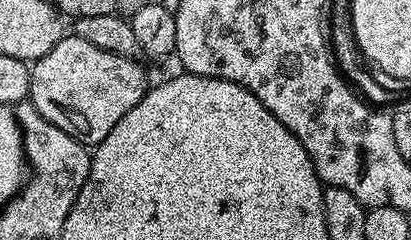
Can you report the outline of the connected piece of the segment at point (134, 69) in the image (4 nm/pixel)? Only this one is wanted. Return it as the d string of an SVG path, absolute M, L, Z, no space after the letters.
M65 35L62 36L59 43L55 43L55 47L51 47L51 51L47 51L47 55L43 55L39 60L32 62L28 100L32 101L35 111L39 111L39 115L43 115L43 119L47 119L47 123L55 123L55 127L67 131L67 135L71 135L76 141L81 142L82 145L95 147L100 141L107 139L111 127L115 127L115 123L119 123L119 119L123 119L123 115L127 115L127 111L131 111L131 107L135 107L135 103L139 103L139 99L143 99L147 82L145 82L145 69L140 65L141 63L140 60L131 57L120 57L111 51L102 51L99 47L94 47L93 44L87 43L87 39Z

